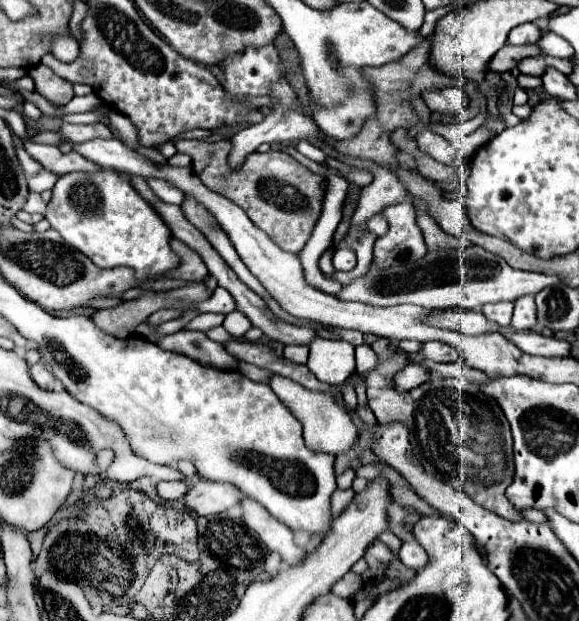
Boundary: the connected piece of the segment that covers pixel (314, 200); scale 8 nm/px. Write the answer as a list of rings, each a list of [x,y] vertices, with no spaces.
[[[183,139],[177,141],[175,147],[179,153],[185,153],[193,159],[193,171],[199,175],[205,187],[239,205],[247,213],[247,217],[257,227],[261,227],[283,251],[297,255],[305,247],[323,209],[325,189],[323,177],[319,173],[303,167],[283,151],[255,151],[247,155],[243,167],[231,171],[227,165],[229,141],[205,143]]]

